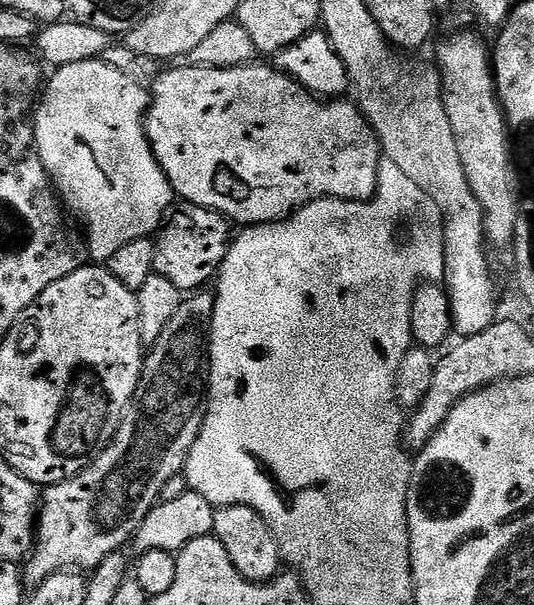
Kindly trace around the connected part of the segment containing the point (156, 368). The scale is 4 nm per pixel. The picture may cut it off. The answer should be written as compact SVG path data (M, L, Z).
M196 290L180 299L177 314L169 318L169 326L161 330L161 338L150 345L149 351L143 357L143 373L135 397L131 399L130 406L110 437L111 445L109 440L106 447L76 476L68 476L61 482L46 485L42 489L35 543L31 555L25 561L25 580L28 585L38 586L54 572L84 570L83 568L94 570L105 558L118 553L123 548L122 544L126 540L128 543L139 531L149 510L168 491L167 483L178 472L180 475L186 469L187 456L193 442L199 437L199 429L203 427L201 409L209 392L208 333L211 330L211 314L214 309L214 297L207 290Z

